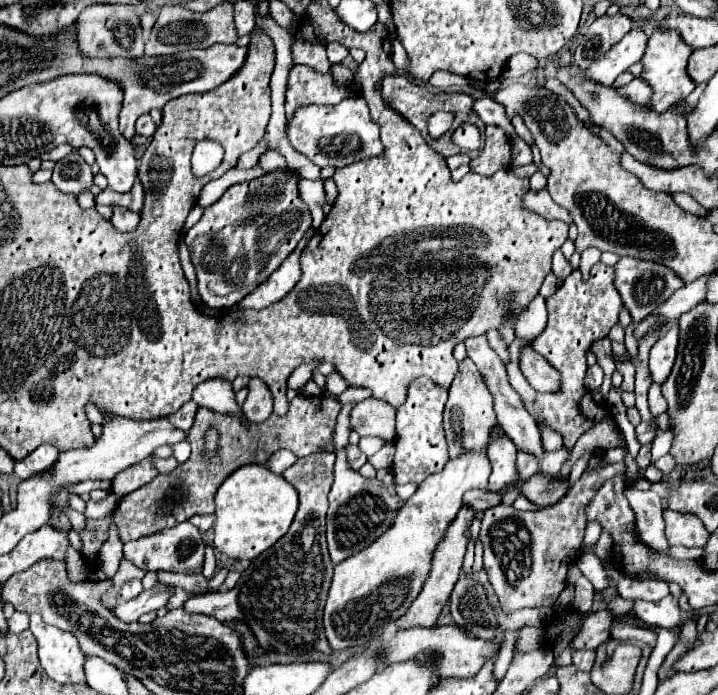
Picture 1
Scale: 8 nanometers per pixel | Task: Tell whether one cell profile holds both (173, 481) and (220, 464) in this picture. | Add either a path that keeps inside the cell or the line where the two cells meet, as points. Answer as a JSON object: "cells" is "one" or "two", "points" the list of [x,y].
{"cells":"one","points":[[198,481]]}

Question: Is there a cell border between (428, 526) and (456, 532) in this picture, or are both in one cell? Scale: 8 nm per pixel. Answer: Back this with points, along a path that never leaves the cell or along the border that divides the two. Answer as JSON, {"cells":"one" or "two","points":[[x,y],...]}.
{"cells":"two","points":[[425,581],[431,568],[431,553],[434,553],[435,547],[442,540],[446,528],[454,520],[455,515],[463,505]]}

